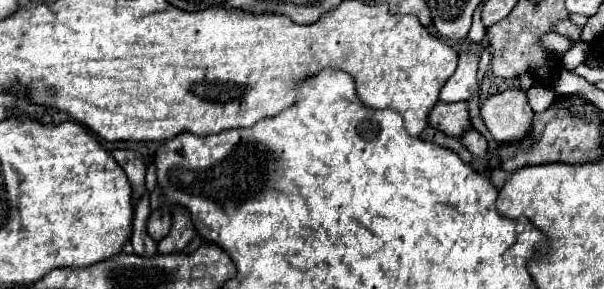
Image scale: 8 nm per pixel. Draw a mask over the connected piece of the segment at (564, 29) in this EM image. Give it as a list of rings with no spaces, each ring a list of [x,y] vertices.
[[[569,19],[557,21],[555,27],[553,27],[553,31],[559,33],[559,35],[563,35],[563,37],[567,37],[567,39],[571,39],[573,45],[577,45],[577,43],[583,41],[583,39],[581,39],[581,29],[579,29],[575,23],[571,23]]]

